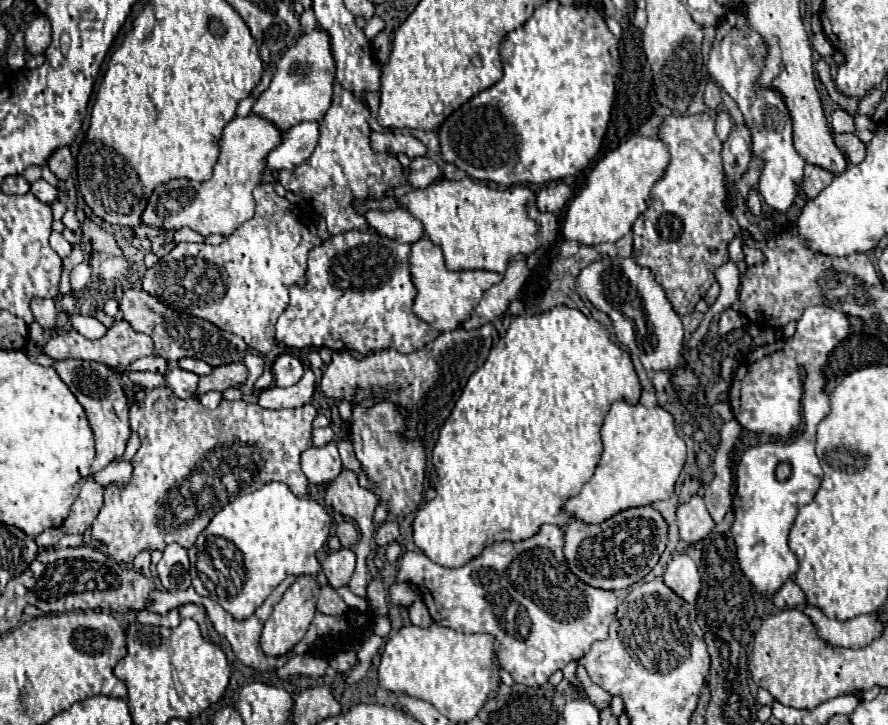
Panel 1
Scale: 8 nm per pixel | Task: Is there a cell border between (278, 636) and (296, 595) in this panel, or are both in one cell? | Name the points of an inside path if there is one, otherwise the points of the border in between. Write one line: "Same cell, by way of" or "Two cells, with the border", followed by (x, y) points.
Same cell, by way of (289, 617)

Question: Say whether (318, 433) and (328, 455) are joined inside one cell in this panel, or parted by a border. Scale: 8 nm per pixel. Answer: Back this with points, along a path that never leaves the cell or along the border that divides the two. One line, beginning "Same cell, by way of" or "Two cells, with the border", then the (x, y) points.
Two cells, with the border (312, 445), (323, 447), (327, 444), (330, 444), (331, 440), (333, 440), (334, 438)

